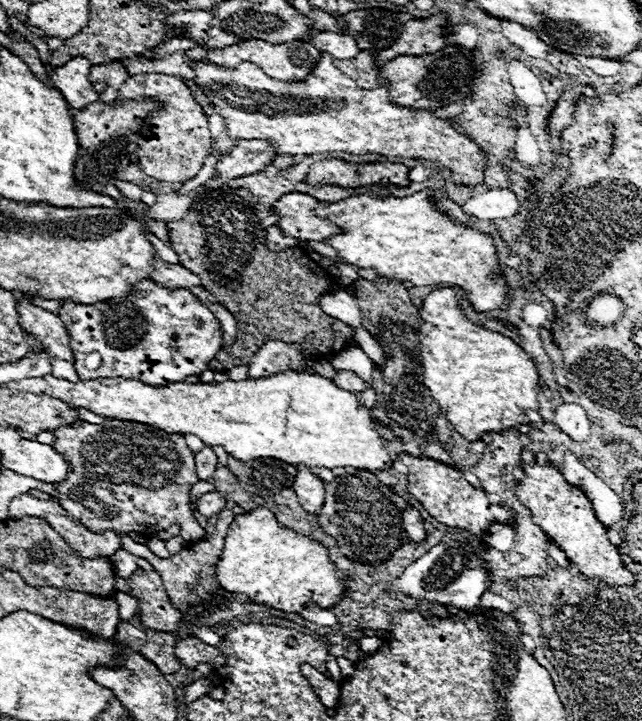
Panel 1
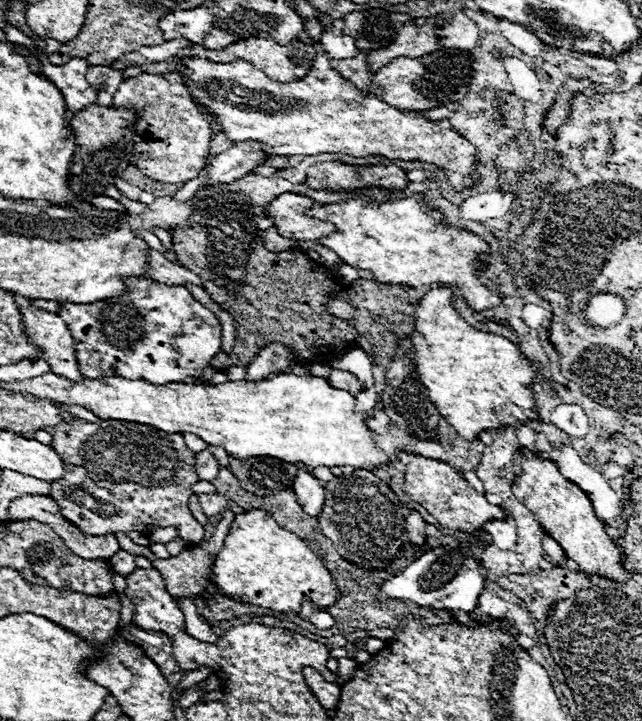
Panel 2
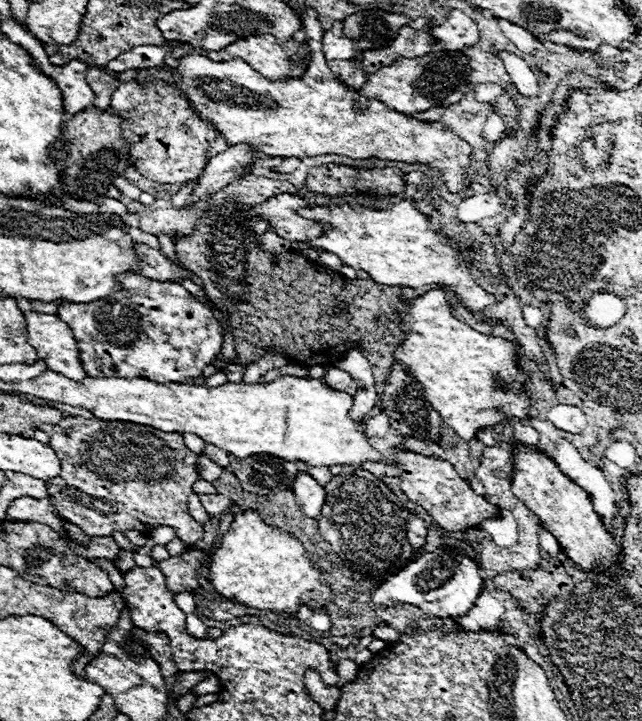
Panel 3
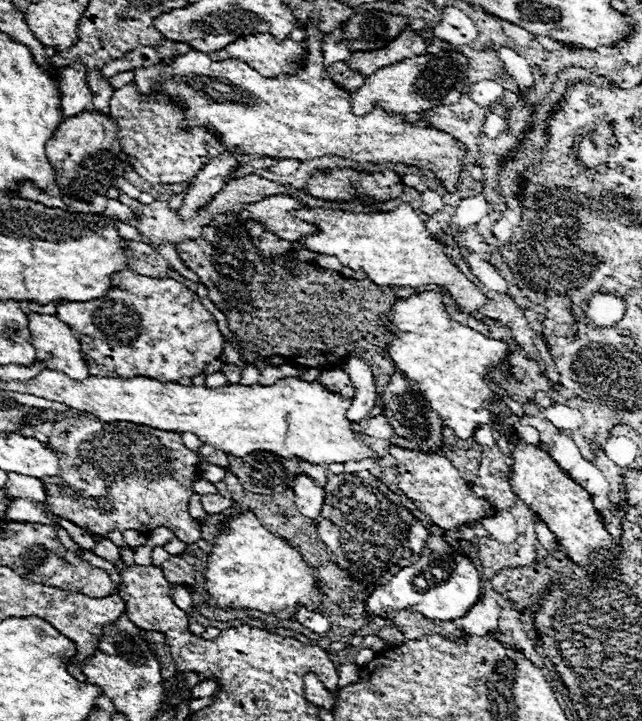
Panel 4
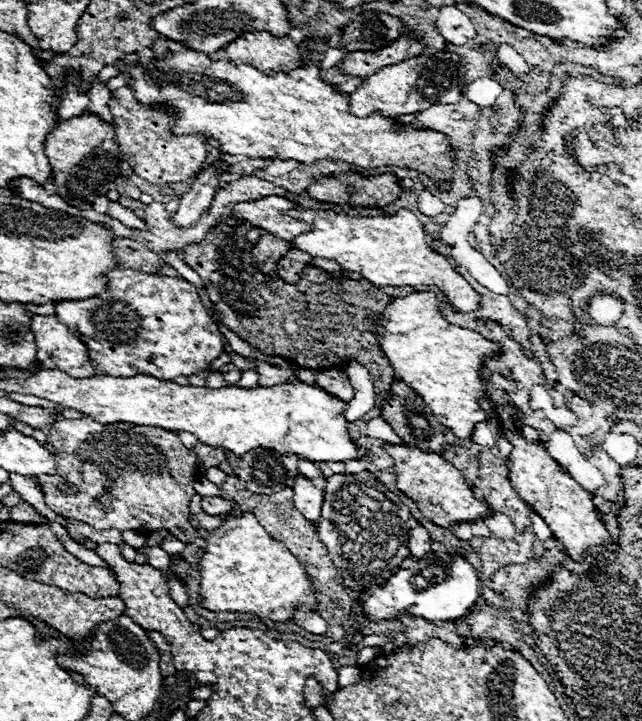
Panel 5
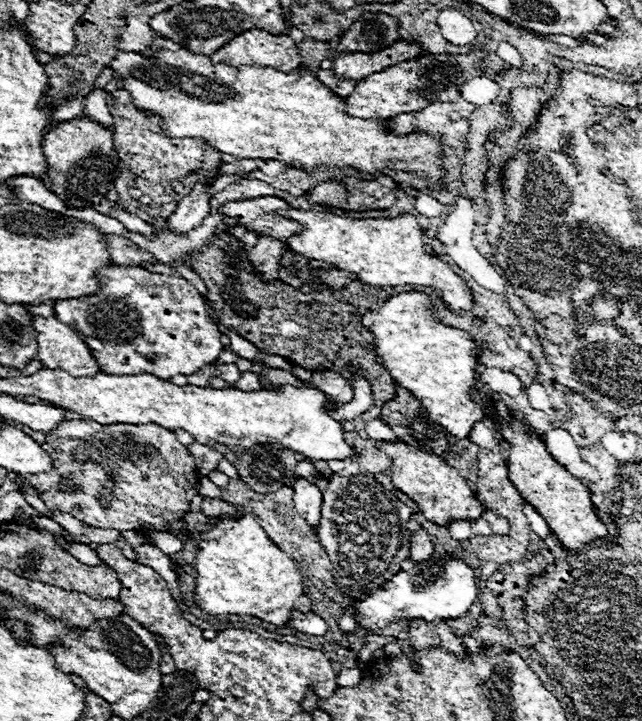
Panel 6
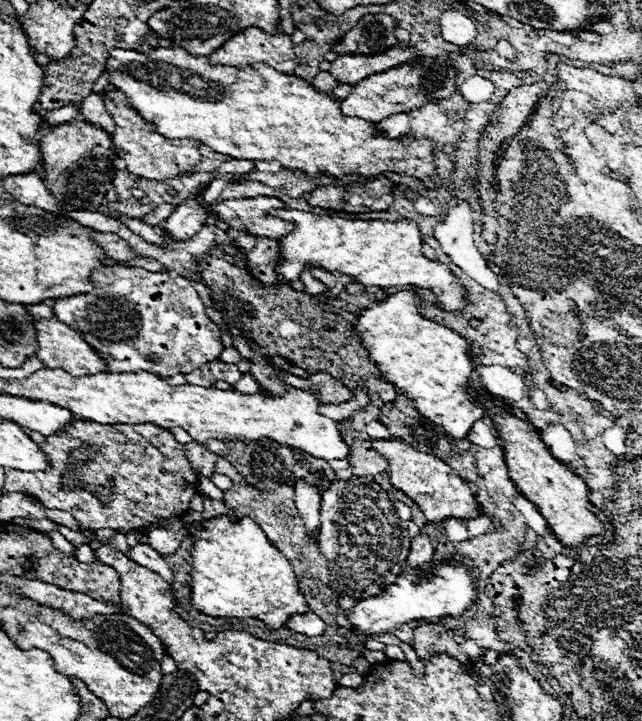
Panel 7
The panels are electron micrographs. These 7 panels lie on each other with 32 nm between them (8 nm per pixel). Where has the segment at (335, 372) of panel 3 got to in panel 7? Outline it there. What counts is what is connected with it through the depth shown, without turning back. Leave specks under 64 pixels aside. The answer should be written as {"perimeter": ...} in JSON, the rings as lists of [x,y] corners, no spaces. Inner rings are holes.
{"perimeter":[[[324,372],[312,374],[312,378],[308,378],[308,380],[296,378],[296,388],[310,388],[310,390],[318,392],[322,396],[322,400],[332,402],[332,404],[346,402],[352,398],[352,392],[340,380],[336,380]]]}

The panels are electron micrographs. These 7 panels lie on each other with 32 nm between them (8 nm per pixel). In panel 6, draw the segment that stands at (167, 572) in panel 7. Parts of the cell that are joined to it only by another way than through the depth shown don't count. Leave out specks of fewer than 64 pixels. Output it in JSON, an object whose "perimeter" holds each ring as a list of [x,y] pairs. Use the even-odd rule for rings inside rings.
{"perimeter":[[[142,544],[136,552],[138,552],[140,562],[146,564],[146,566],[150,566],[150,568],[156,568],[158,574],[162,574],[162,578],[166,582],[174,582],[176,580],[176,574],[174,574],[174,570],[170,566],[170,558],[162,550],[158,550],[156,546]]]}

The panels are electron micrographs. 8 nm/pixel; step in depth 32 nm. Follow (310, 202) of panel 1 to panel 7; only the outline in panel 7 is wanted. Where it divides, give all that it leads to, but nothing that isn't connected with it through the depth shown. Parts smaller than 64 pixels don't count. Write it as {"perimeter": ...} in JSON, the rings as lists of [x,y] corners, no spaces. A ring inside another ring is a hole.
{"perimeter":[[[260,196],[260,198],[240,198],[240,200],[226,200],[218,206],[210,206],[208,214],[216,214],[222,222],[230,228],[250,232],[254,236],[266,238],[284,238],[294,230],[292,222],[282,222],[280,218],[270,216],[270,210],[286,208],[286,204],[278,198]]]}

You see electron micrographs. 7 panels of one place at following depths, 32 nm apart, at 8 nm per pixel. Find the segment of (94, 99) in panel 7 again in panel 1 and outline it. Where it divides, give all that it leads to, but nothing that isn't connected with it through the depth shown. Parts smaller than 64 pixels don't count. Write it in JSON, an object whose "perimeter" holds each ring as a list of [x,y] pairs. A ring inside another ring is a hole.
{"perimeter":[[[110,62],[110,64],[102,64],[102,66],[92,66],[88,80],[104,84],[106,88],[104,88],[104,92],[100,92],[100,100],[112,102],[120,90],[120,86],[126,82],[126,78],[130,78],[128,70],[120,62]]]}

